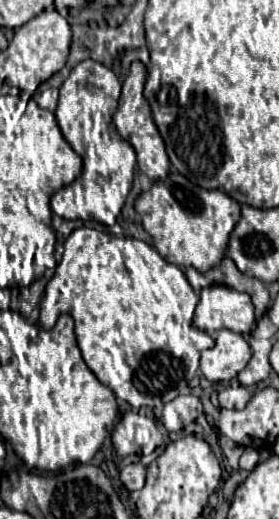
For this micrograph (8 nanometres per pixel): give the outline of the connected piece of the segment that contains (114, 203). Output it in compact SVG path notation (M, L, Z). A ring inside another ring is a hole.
M92 59L78 63L60 87L56 121L66 141L83 160L82 173L78 179L56 191L50 201L52 211L62 219L96 221L108 227L116 225L126 195L132 187L136 167L134 147L118 135L112 123L112 117L118 109L120 87L120 79L108 67Z

